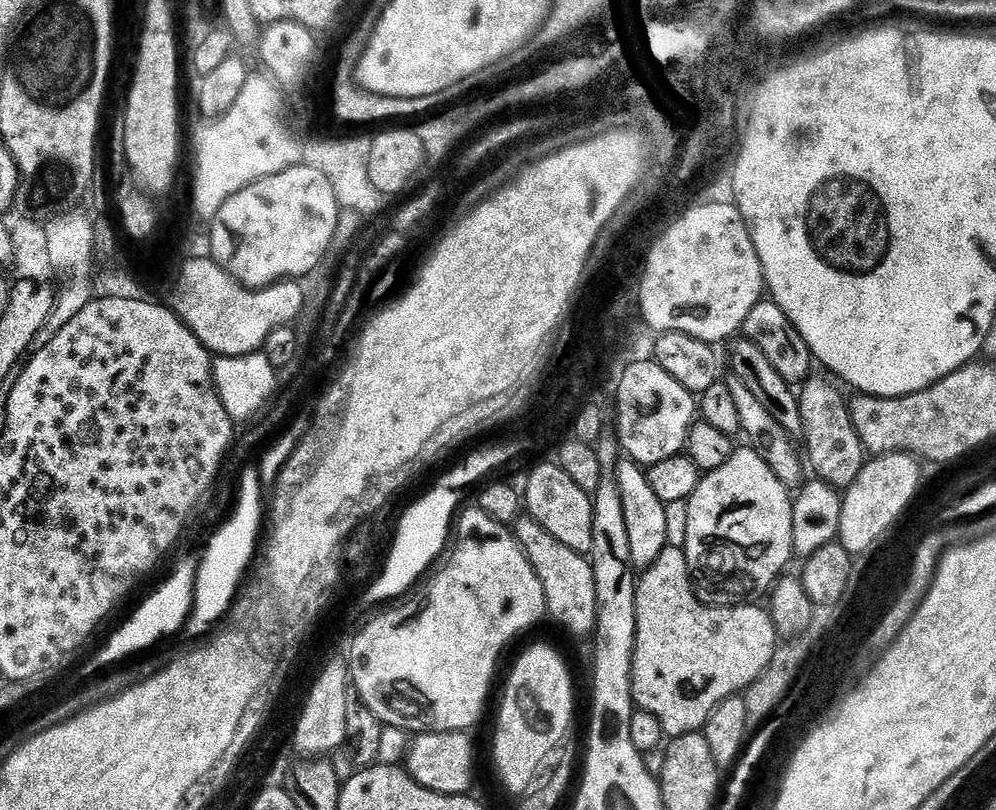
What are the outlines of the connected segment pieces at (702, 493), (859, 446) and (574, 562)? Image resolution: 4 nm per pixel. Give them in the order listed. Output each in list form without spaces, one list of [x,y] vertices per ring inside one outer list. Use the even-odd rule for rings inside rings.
[[[750,446],[737,447],[728,461],[713,472],[705,472],[698,490],[688,500],[686,542],[683,549],[688,567],[694,573],[696,597],[709,606],[735,606],[755,601],[780,579],[784,568],[794,560],[792,551],[792,501],[789,485],[783,484]]]
[[[813,374],[798,388],[802,414],[802,430],[800,431],[802,452],[806,457],[807,467],[811,471],[812,468],[816,471],[813,472],[815,479],[824,480],[830,487],[843,490],[851,486],[854,478],[858,478],[858,474],[862,474],[866,463],[866,453],[864,443],[858,438],[852,421],[849,401],[846,396],[844,400],[843,394],[840,393],[841,385],[835,379],[824,376]]]
[[[521,515],[514,525],[514,535],[522,546],[530,566],[534,566],[534,574],[538,574],[538,582],[542,582],[542,590],[546,598],[546,612],[553,616],[562,627],[576,636],[591,637],[596,630],[596,611],[598,610],[598,590],[594,586],[594,570],[588,556],[570,550],[570,546],[562,546],[558,538],[552,537],[534,518]]]

